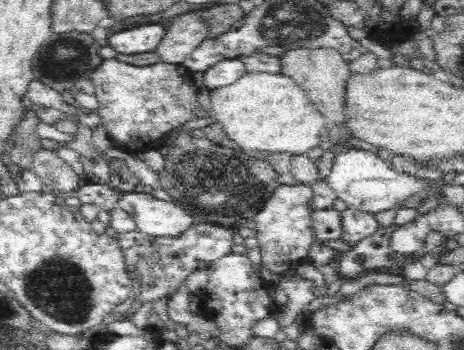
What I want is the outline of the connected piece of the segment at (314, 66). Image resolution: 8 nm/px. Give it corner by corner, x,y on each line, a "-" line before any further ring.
317,45
316,47
296,46
285,49
278,56
279,73
289,76
305,92
308,100
327,120
330,140
335,144
348,138
349,134
341,130
341,104
345,78
350,74
349,64
334,47

